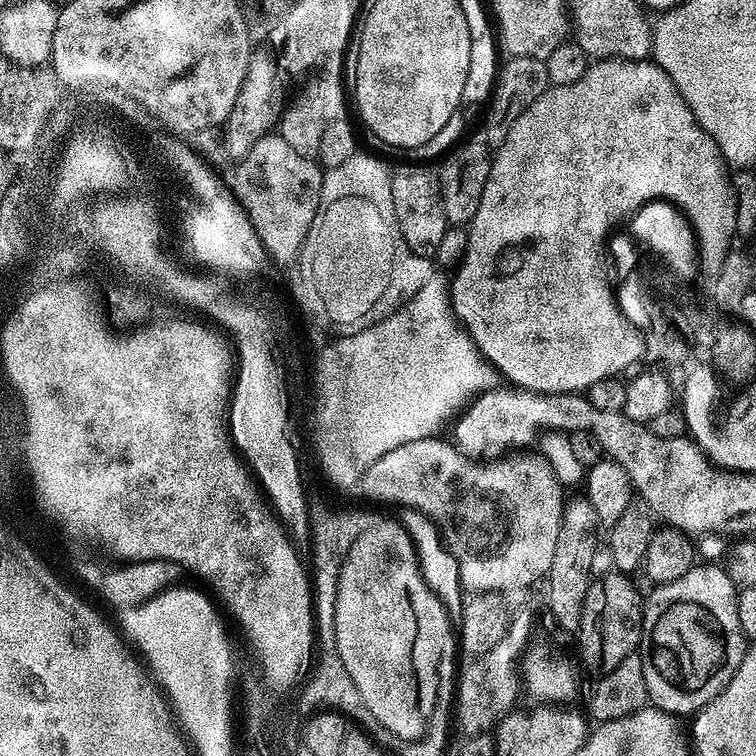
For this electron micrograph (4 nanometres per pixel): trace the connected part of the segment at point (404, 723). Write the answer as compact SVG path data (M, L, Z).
M377 519L370 530L350 546L337 586L334 633L337 634L337 652L346 666L346 674L354 678L376 724L382 726L385 733L394 730L400 732L400 736L416 736L416 732L424 728L424 716L428 716L428 708L432 708L432 692L436 692L436 656L440 656L440 643L444 640L442 616L445 609L423 580L416 546L407 530L392 520Z

